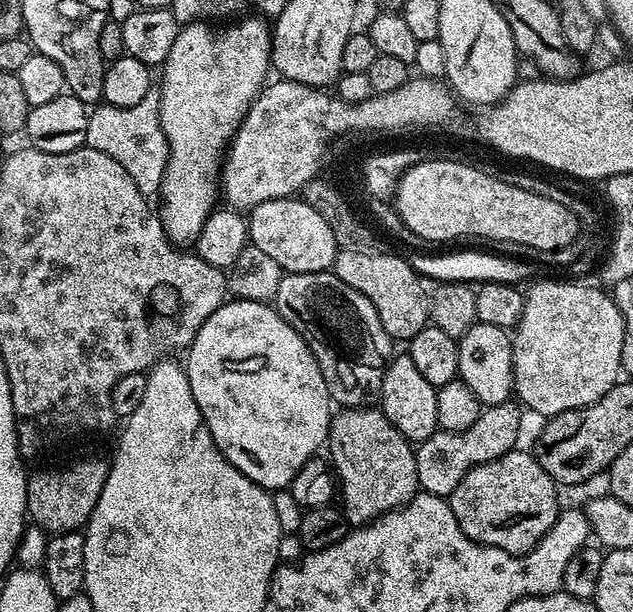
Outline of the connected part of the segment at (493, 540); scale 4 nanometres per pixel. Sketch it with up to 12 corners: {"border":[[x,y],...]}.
{"border":[[537,454],[476,465],[448,496],[469,539],[520,556],[554,528]]}

